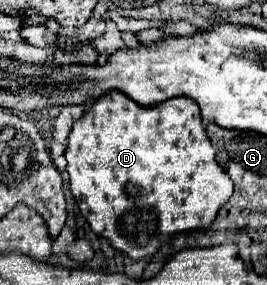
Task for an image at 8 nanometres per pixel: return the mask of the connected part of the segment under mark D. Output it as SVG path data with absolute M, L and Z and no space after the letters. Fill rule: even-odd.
M108 92L106 96L98 98L72 126L72 132L68 136L68 148L66 148L66 160L68 160L68 166L66 166L66 172L68 172L68 182L70 182L70 192L82 212L82 216L88 220L90 228L94 234L98 236L104 236L110 240L110 244L124 252L126 256L134 258L134 260L140 260L140 258L148 258L148 256L154 256L160 246L164 242L168 242L174 234L178 232L186 232L186 230L196 230L196 228L208 228L214 218L218 216L218 210L230 200L232 196L232 180L228 178L228 174L216 164L214 160L214 148L210 144L210 138L206 134L206 128L202 124L202 116L200 116L200 108L194 100L186 98L186 96L178 96L178 98L170 98L162 104L156 104L156 106L140 106L136 104L134 100L130 100L126 94L122 92Z

